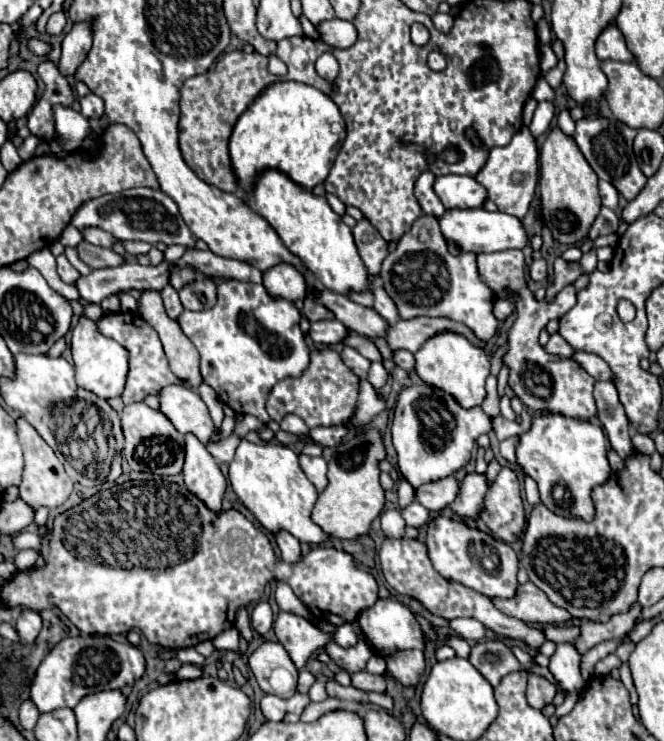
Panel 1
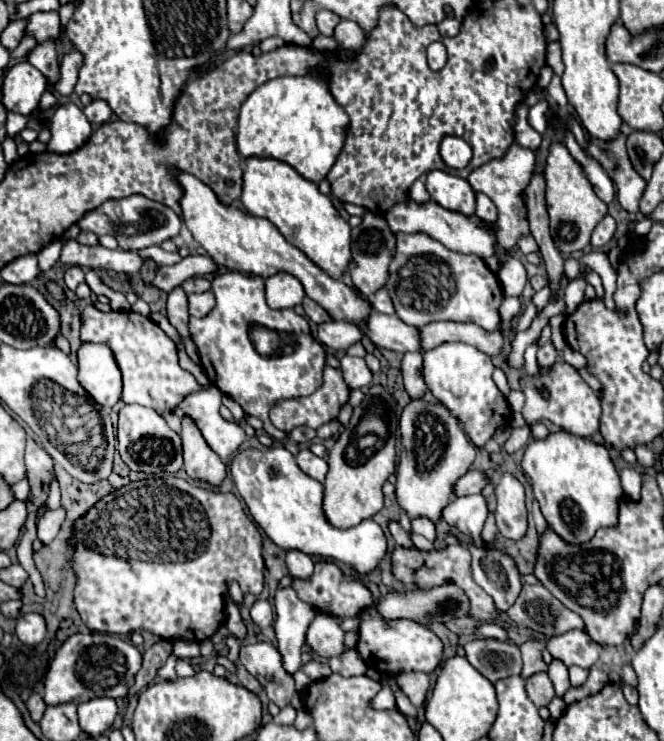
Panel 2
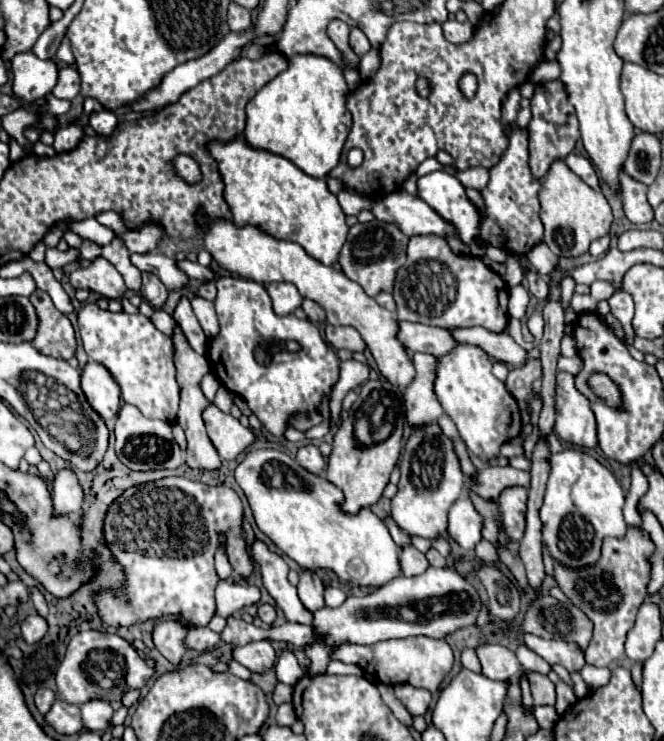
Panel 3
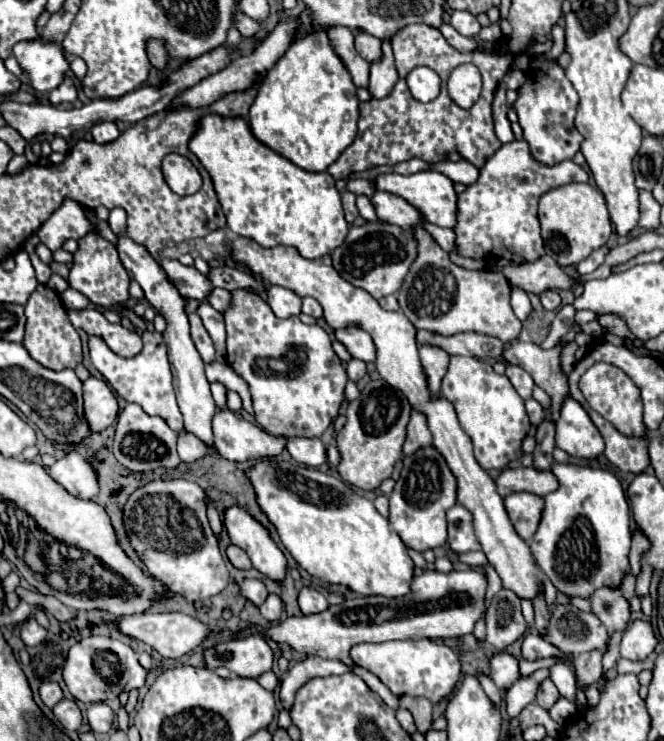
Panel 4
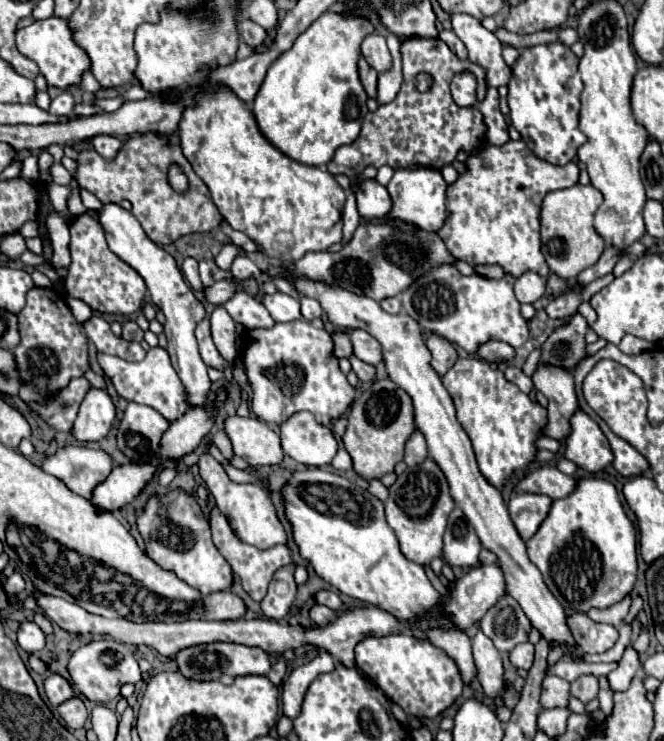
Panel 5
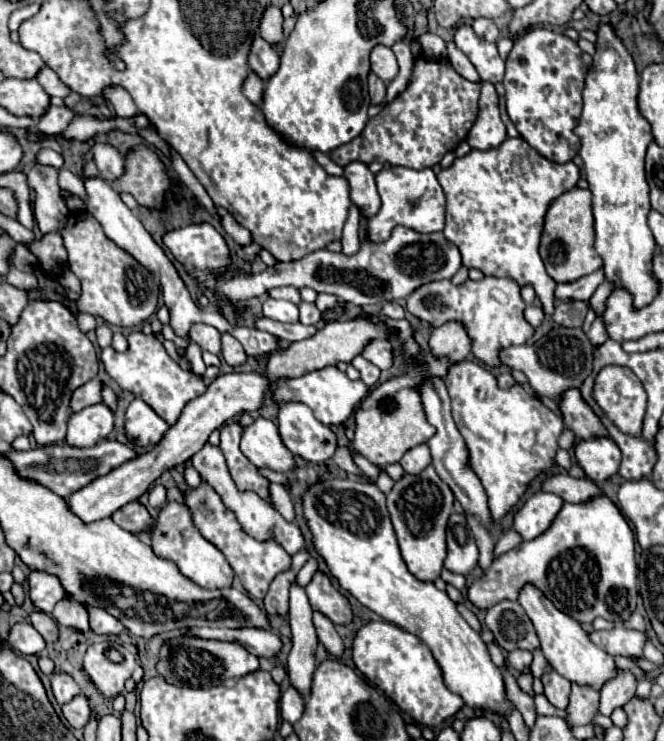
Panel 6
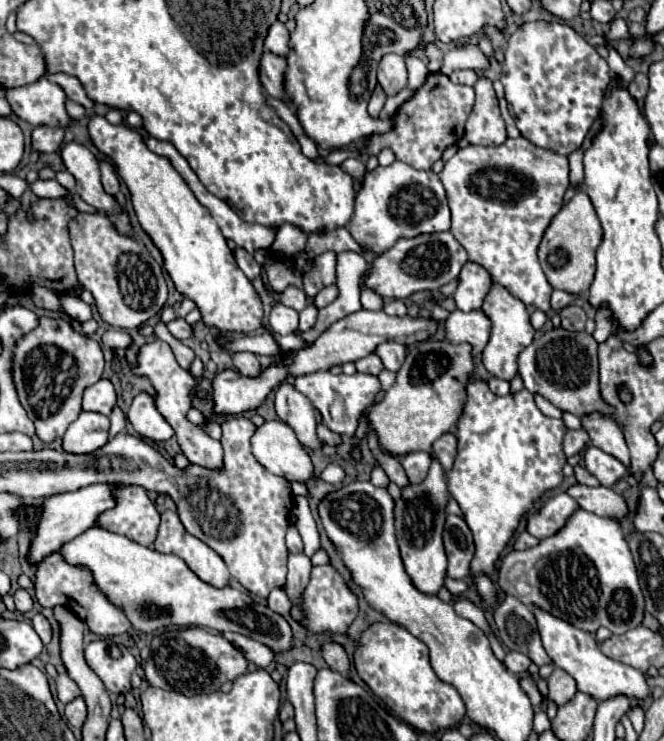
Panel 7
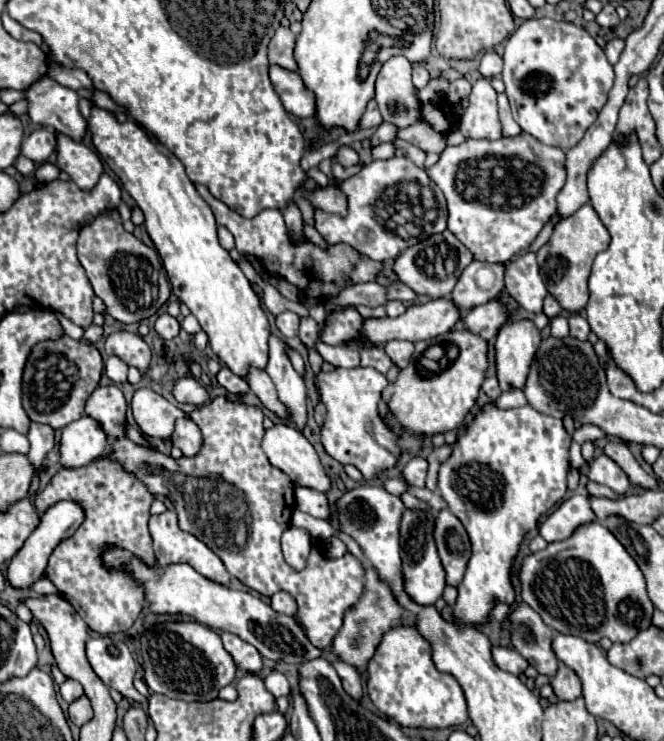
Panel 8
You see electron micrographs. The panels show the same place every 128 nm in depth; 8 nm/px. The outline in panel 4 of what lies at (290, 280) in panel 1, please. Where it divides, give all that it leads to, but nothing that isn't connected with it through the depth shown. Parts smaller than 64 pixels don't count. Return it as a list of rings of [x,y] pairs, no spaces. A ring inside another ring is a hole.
[[[270,286],[266,294],[268,294],[268,306],[278,318],[290,318],[300,314],[302,298],[296,296],[292,290],[286,290],[282,286]]]

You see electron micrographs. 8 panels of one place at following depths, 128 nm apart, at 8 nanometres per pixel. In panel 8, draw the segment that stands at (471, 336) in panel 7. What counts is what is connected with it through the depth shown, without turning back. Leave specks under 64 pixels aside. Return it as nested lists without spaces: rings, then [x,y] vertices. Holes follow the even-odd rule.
[[[496,298],[482,304],[482,306],[472,308],[464,316],[466,328],[474,334],[480,334],[484,340],[496,338],[496,332],[504,326],[504,320],[510,320],[508,306]]]

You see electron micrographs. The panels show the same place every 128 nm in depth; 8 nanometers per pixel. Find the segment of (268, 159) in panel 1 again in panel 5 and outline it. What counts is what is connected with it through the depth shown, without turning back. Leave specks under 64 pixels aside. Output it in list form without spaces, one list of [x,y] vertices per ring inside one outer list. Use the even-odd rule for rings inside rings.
[[[324,12],[294,40],[288,52],[282,52],[270,64],[268,74],[256,94],[252,110],[262,134],[286,156],[308,166],[324,166],[330,162],[336,148],[344,144],[352,144],[358,138],[362,118],[368,112],[366,108],[368,96],[358,76],[360,44],[364,36],[372,32],[374,32],[374,24],[364,16],[358,16],[356,12],[346,12],[346,14]]]

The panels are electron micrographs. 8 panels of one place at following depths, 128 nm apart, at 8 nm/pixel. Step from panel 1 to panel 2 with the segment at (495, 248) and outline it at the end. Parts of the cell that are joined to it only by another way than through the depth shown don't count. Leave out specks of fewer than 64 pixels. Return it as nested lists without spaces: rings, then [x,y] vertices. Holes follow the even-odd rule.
[[[406,200],[404,204],[394,204],[384,212],[384,218],[392,232],[404,232],[404,234],[428,234],[430,238],[442,242],[446,248],[460,252],[460,254],[476,254],[480,258],[488,258],[494,254],[494,244],[496,244],[496,232],[486,228],[486,222],[480,220],[478,216],[464,216],[460,212],[452,212],[446,208],[440,208],[440,204],[428,200],[424,204],[416,204],[414,200]]]

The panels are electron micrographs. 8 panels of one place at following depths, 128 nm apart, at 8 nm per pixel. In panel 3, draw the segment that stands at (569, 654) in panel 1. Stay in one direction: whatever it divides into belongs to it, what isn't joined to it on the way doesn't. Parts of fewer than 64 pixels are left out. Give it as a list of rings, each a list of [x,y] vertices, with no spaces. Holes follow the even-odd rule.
[[[562,680],[556,682],[556,694],[558,694],[558,698],[556,698],[556,712],[562,716],[562,714],[570,712],[570,708],[576,704],[576,696],[574,696],[572,688],[566,682],[562,682]]]

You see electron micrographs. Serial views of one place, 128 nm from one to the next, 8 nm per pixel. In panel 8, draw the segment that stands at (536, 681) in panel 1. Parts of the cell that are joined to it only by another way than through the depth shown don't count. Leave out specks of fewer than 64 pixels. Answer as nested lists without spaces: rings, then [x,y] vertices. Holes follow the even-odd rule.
[[[560,664],[558,674],[552,678],[552,688],[554,694],[560,700],[576,700],[582,696],[582,684],[580,678],[576,676],[576,672],[572,672],[572,668],[568,668],[566,664]]]

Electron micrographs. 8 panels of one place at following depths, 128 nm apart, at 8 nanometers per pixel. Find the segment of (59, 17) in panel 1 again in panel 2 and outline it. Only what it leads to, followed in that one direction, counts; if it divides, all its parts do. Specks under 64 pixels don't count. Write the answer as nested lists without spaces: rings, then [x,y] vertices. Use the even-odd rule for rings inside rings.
[[[34,12],[26,18],[26,36],[32,36],[36,42],[44,42],[48,38],[56,40],[60,32],[58,12]]]

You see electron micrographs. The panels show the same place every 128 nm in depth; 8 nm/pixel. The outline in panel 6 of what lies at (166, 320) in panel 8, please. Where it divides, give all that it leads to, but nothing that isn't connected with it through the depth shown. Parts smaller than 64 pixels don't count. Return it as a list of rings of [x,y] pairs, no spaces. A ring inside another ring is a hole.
[[[192,324],[188,338],[194,340],[202,350],[220,354],[220,332],[208,324]]]

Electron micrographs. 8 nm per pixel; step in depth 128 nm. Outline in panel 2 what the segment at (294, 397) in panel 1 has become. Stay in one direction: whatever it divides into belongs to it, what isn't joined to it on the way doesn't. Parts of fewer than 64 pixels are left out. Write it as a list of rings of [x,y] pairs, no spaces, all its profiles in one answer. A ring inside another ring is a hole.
[[[326,366],[324,370],[324,382],[322,386],[310,394],[310,396],[304,396],[304,398],[292,398],[292,400],[280,400],[272,410],[270,410],[270,420],[272,424],[278,428],[278,430],[284,430],[284,432],[290,432],[298,426],[308,426],[308,428],[320,428],[322,424],[334,420],[340,412],[340,408],[348,402],[348,396],[350,396],[350,388],[348,384],[342,380],[342,372],[340,370],[334,370],[330,366]]]

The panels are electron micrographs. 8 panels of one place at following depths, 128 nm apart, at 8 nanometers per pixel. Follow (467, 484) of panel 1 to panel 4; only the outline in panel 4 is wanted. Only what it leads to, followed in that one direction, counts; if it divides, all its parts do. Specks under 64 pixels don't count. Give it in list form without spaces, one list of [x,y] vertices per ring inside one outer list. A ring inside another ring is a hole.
[[[462,504],[448,510],[448,544],[454,554],[480,550],[480,542],[472,528],[472,516]]]

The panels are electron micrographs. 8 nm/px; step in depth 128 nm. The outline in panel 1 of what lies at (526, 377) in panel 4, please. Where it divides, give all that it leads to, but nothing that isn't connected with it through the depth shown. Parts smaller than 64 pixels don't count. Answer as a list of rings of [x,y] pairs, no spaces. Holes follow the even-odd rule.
[[[552,334],[550,340],[548,340],[548,344],[544,346],[544,350],[546,350],[548,354],[554,354],[554,356],[566,356],[566,358],[574,354],[574,348],[572,348],[560,334]]]

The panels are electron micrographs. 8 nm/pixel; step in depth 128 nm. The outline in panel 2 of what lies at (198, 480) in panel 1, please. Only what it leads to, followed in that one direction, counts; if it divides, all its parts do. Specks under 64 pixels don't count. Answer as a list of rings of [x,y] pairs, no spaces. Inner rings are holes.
[[[190,416],[182,418],[182,448],[186,466],[190,478],[204,480],[214,486],[218,486],[226,478],[226,466],[220,460],[220,456],[206,444],[204,436],[196,428],[194,420]]]

